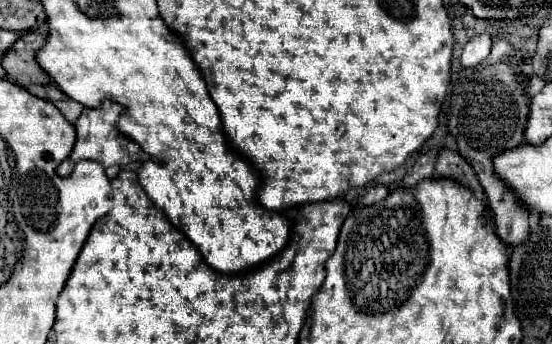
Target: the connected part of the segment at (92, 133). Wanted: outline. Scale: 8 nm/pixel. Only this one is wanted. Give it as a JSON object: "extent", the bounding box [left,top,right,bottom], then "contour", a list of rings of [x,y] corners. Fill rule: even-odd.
{"extent":[57,100,151,176],"contour":[[[105,100],[101,108],[83,108],[79,120],[75,122],[75,130],[77,130],[77,142],[75,142],[75,148],[73,152],[69,154],[69,158],[65,162],[59,164],[57,168],[57,174],[59,176],[69,176],[75,168],[75,164],[79,160],[95,160],[99,164],[103,164],[105,168],[107,166],[113,166],[113,164],[119,164],[119,166],[125,166],[125,164],[131,164],[135,160],[151,160],[149,154],[145,154],[137,142],[133,142],[131,138],[127,138],[125,134],[121,134],[117,130],[117,122],[119,118],[123,116],[123,106],[117,104],[117,102],[111,102],[111,100]]]}

